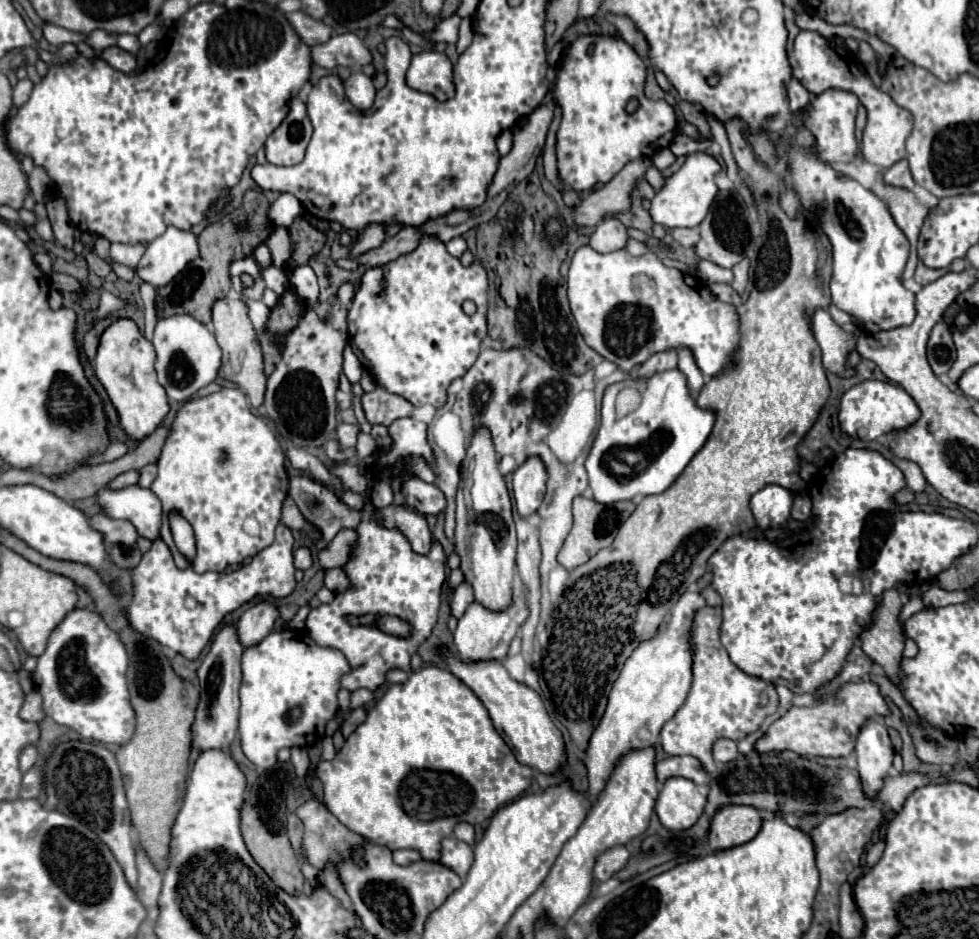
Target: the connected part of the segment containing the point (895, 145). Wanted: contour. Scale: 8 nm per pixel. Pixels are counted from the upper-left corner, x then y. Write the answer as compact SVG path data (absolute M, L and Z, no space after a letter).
M798 32L796 40L794 40L794 48L788 56L790 60L790 68L792 68L792 76L796 80L802 82L802 86L812 92L812 94L820 94L822 90L846 90L858 96L860 104L864 104L866 112L868 112L868 122L866 128L862 132L862 156L866 162L890 168L894 162L902 160L906 156L906 140L910 136L914 118L912 114L898 106L886 92L882 92L872 78L854 62L854 72L850 68L850 64L844 60L844 54L848 52L840 46L836 46L832 40L824 38L818 32Z

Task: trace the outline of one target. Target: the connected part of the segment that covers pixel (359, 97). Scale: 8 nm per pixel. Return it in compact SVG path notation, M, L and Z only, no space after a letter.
M352 72L352 76L344 82L344 88L346 88L346 98L358 110L368 110L372 106L376 90L374 90L372 78L366 76L364 72Z

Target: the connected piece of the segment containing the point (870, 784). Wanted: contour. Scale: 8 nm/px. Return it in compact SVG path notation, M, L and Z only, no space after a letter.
M868 720L856 740L858 772L866 798L876 798L892 770L892 744L880 720Z

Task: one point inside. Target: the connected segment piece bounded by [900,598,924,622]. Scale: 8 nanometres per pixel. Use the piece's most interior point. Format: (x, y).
(913, 605)

